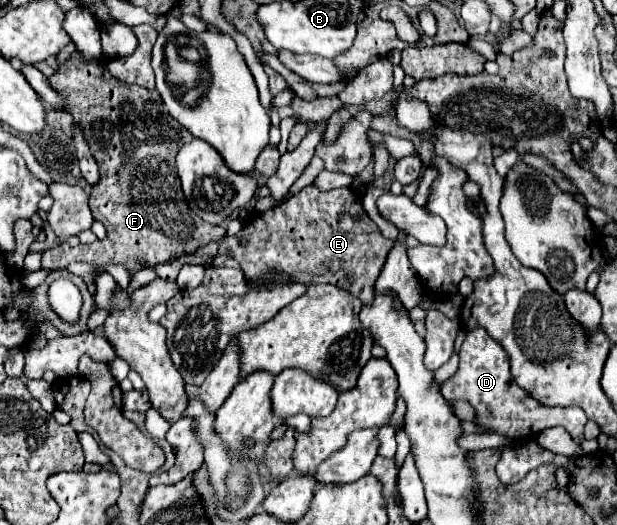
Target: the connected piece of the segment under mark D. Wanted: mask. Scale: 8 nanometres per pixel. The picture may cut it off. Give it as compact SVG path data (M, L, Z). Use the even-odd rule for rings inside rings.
M476 327L466 333L466 339L460 347L460 367L458 371L442 383L444 397L460 397L476 409L476 423L494 433L502 433L516 439L532 439L546 427L564 427L572 439L580 439L586 415L580 407L544 407L518 387L510 373L510 363L504 347L496 343L484 329Z

